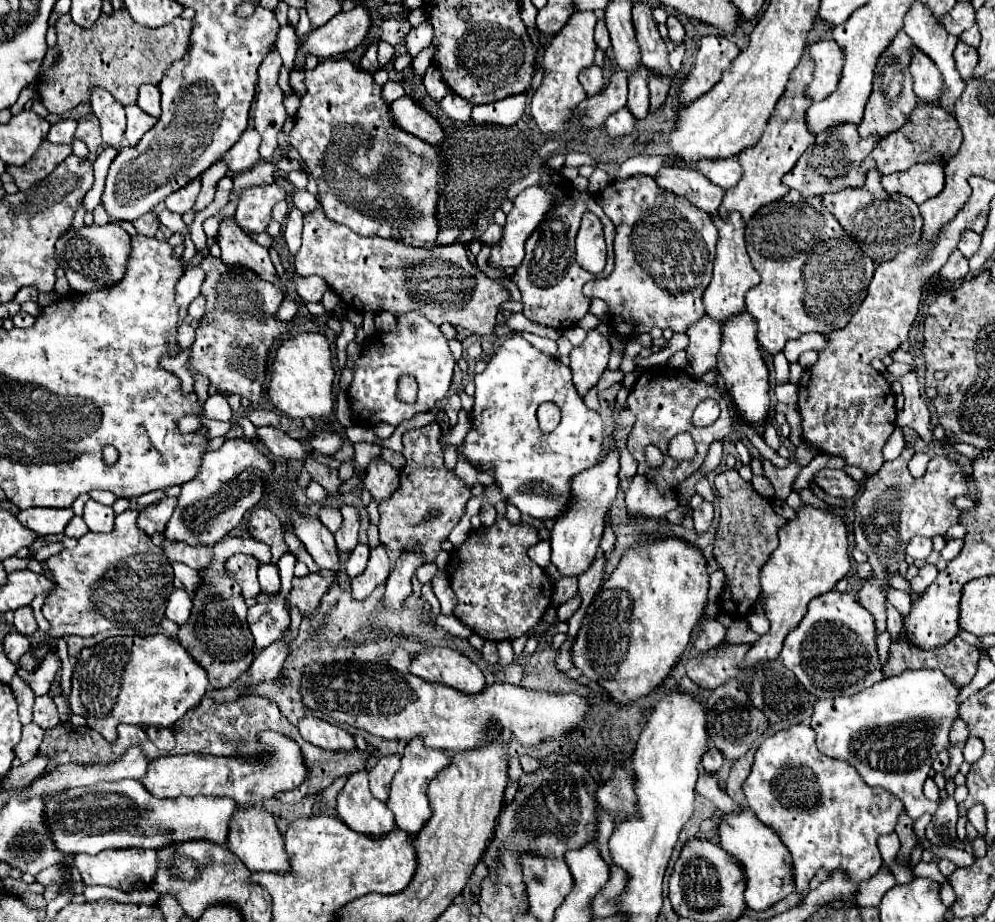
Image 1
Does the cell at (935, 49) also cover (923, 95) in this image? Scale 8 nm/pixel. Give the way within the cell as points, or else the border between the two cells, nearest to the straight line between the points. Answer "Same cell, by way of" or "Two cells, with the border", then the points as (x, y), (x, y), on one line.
Two cells, with the border (915, 48), (918, 48), (930, 57), (942, 74), (945, 93), (939, 105)

